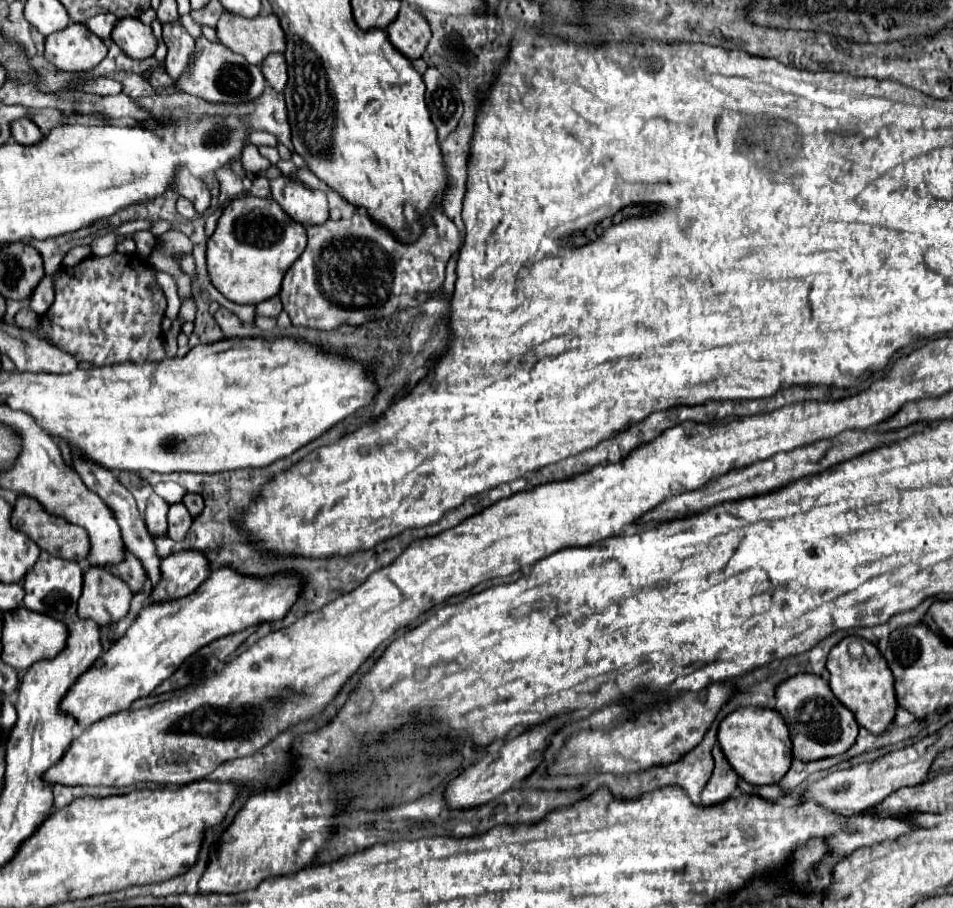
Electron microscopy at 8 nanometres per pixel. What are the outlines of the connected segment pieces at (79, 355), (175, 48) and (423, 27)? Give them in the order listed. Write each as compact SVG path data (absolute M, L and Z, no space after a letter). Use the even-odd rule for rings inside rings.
M110 254L110 256L104 256L104 258L96 258L96 256L90 256L86 260L82 260L80 264L72 266L72 268L60 268L56 272L56 282L54 282L54 290L56 290L56 300L54 304L50 306L50 310L46 314L40 316L40 330L36 330L34 334L38 334L40 338L44 336L50 336L52 338L52 344L58 346L60 350L72 354L78 362L86 360L86 362L92 362L94 366L106 366L113 364L120 364L125 362L142 362L142 360L162 360L164 358L164 344L162 344L162 318L164 318L164 310L166 310L166 296L162 294L162 290L158 288L156 280L154 280L154 272L146 266L144 260L140 260L136 254Z
M180 20L164 24L162 30L164 30L164 44L168 46L166 72L172 80L178 80L186 72L186 66L190 64L190 58L194 54L194 38L186 32Z
M404 4L398 12L398 18L386 28L388 40L408 58L416 60L424 54L430 42L428 22L422 20L422 12Z

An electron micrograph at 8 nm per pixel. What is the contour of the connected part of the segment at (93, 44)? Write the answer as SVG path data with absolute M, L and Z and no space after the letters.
M70 24L66 30L46 38L44 58L62 72L88 72L108 54L102 38L92 34L84 24Z

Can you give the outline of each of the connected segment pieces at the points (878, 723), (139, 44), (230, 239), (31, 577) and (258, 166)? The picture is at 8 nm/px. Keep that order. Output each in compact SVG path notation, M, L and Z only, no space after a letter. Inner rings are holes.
M844 638L842 642L838 642L830 654L828 654L828 662L826 668L830 672L830 688L836 694L836 698L850 708L850 712L854 714L856 722L860 726L864 726L866 730L870 730L872 734L882 734L894 720L898 702L894 696L894 678L892 672L884 660L884 656L878 652L878 648L874 644L870 644L864 638ZM858 640L864 648L864 652L860 656L852 656L848 646Z
M122 18L112 30L112 40L130 56L130 58L148 58L154 54L158 42L152 34L152 28L142 24L138 18Z
M272 198L234 200L208 238L206 264L214 288L236 304L258 304L280 292L286 270L306 248L306 228L282 212Z
M46 552L40 554L38 562L32 566L32 570L24 576L24 586L26 586L26 598L24 598L24 606L46 614L50 618L56 618L64 624L72 624L78 620L76 614L76 604L82 592L82 568L78 562L66 562L62 558L54 558Z
M250 142L244 144L244 150L242 150L242 162L244 162L244 168L246 170L252 170L252 172L258 172L258 170L266 170L270 168L270 162L258 152L258 148Z

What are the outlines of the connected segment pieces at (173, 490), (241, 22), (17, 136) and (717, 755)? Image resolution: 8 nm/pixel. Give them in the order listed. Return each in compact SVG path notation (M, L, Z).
M164 482L164 484L156 484L154 486L154 492L158 496L162 496L166 502L174 504L174 502L180 502L186 494L186 490L180 486L180 484L174 484L174 482Z
M224 12L220 16L216 32L218 32L218 40L222 44L226 44L232 52L242 54L250 64L260 64L268 54L286 50L284 30L280 28L280 22L278 22L278 18L274 14L256 16L256 18L244 18L244 16L234 16L230 12Z
M20 118L12 124L12 138L24 146L30 146L34 142L40 142L44 138L44 134L30 118Z
M720 746L712 748L712 756L716 766L714 766L712 778L702 790L702 806L714 806L718 802L726 802L726 798L730 798L736 792L738 780L740 780L738 774L726 762Z

